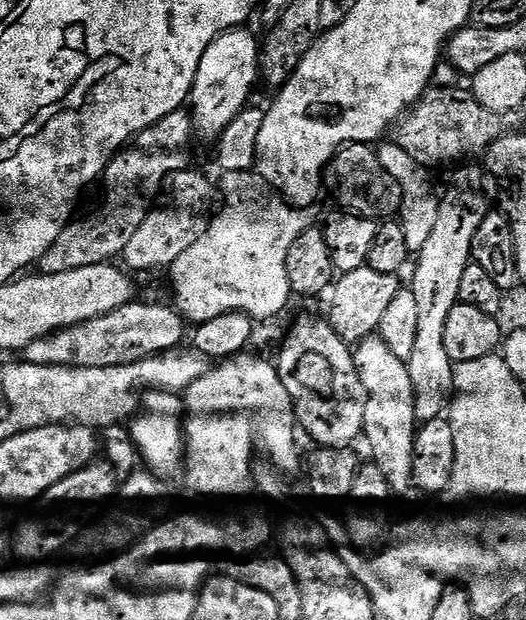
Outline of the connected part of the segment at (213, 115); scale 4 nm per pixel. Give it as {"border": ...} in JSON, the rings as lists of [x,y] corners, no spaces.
{"border":[[[239,27],[220,34],[210,44],[208,51],[204,51],[204,59],[200,59],[188,105],[195,126],[201,132],[203,129],[211,139],[219,138],[238,113],[247,107],[251,100],[250,92],[254,89],[254,80],[259,80],[260,41],[248,30],[249,28]]]}

